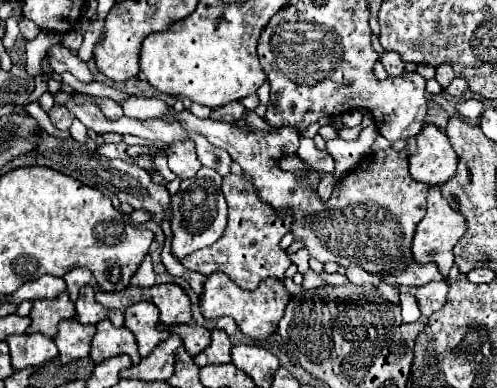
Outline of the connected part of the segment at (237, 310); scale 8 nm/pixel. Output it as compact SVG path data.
M214 272L208 276L204 284L204 318L216 320L220 316L232 316L238 324L238 328L248 336L248 338L268 338L270 334L276 332L276 324L280 322L280 316L284 316L284 308L290 300L288 290L284 288L284 282L278 278L268 278L264 280L256 290L248 292L242 288L236 288L236 284L224 274L224 272Z

